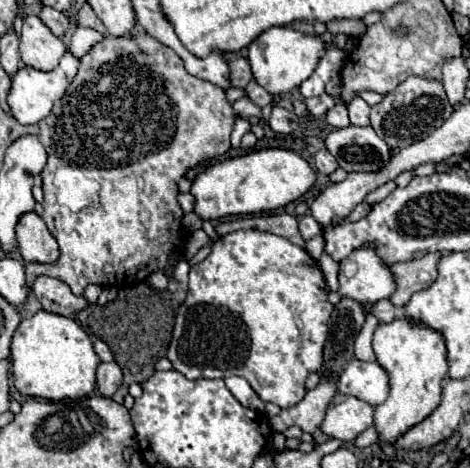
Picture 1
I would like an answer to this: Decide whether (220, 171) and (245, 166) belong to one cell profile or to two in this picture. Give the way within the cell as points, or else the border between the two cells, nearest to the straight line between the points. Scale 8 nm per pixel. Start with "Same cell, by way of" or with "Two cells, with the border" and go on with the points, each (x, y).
Same cell, by way of (232, 166)

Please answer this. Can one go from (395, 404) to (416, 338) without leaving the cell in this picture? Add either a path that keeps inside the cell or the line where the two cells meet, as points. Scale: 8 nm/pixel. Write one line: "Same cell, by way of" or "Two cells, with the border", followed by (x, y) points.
Same cell, by way of (399, 397)

